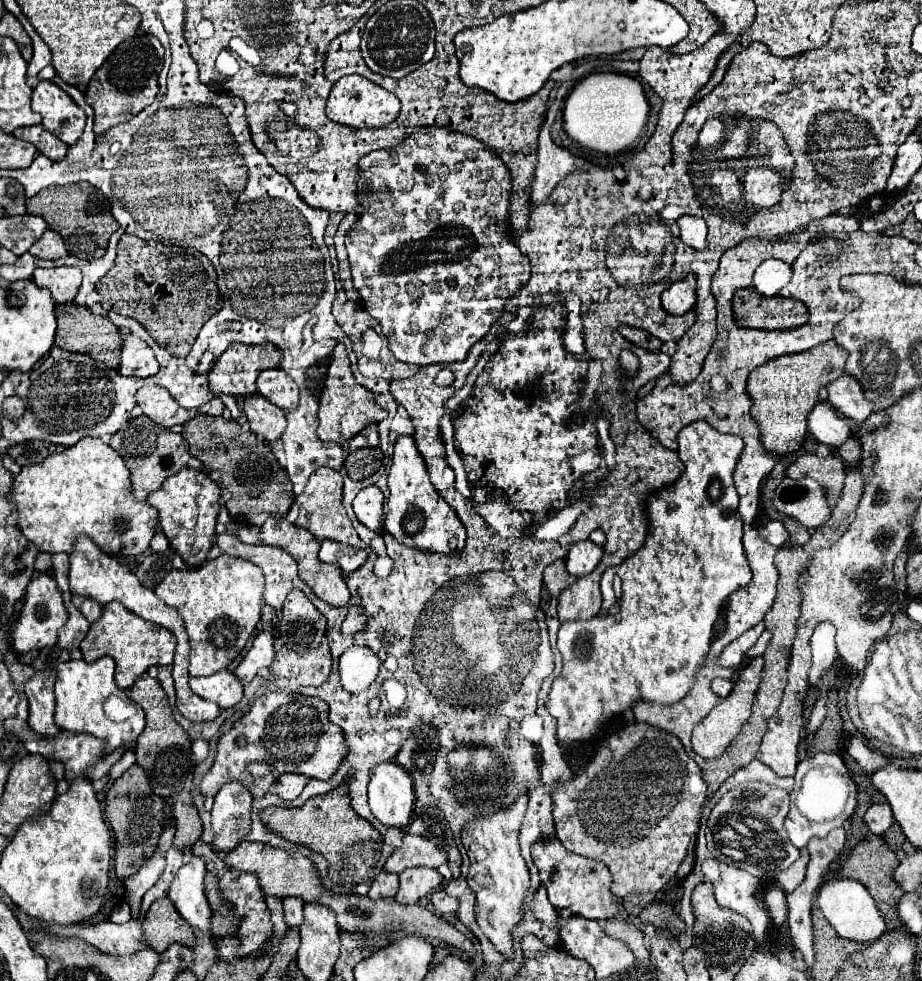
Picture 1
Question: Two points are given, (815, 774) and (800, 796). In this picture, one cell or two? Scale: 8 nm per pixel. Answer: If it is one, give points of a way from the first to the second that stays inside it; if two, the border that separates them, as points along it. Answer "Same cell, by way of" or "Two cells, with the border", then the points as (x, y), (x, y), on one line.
Same cell, by way of (801, 797)

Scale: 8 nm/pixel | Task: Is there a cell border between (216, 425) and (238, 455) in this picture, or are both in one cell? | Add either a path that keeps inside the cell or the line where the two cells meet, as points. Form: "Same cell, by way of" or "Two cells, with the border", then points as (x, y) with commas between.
Same cell, by way of (225, 441)

